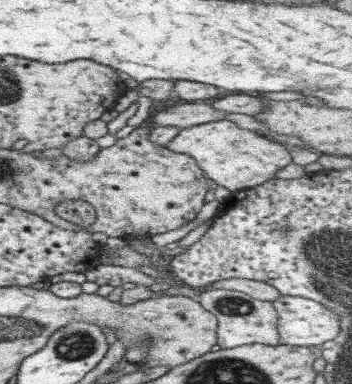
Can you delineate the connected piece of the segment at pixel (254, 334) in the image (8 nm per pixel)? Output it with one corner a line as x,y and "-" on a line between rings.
208,288
201,290
197,300
203,309
215,316
216,344
219,345
220,349
233,349
247,344
268,346
280,344
275,326
277,316
270,301
259,301
238,291

